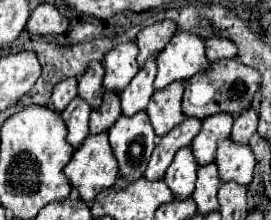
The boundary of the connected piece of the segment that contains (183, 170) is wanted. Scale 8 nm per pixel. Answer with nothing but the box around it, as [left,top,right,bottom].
[165,148,197,198]

